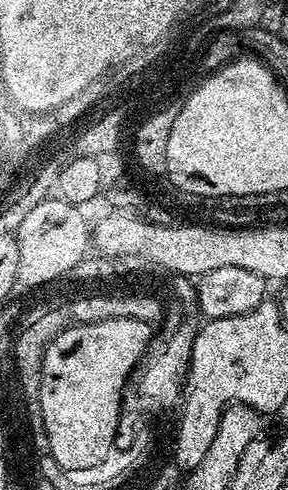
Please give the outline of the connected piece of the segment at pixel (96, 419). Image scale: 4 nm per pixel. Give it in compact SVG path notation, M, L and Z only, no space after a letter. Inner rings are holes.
M108 318L100 322L73 324L57 334L41 363L40 405L49 449L54 459L68 468L94 468L110 457L116 441L116 428L122 425L121 400L132 369L154 338L151 324L130 318Z

